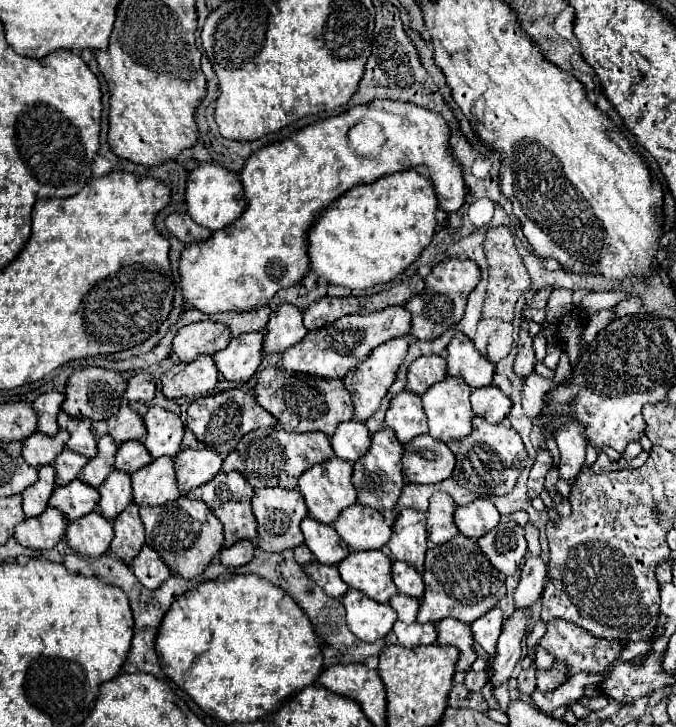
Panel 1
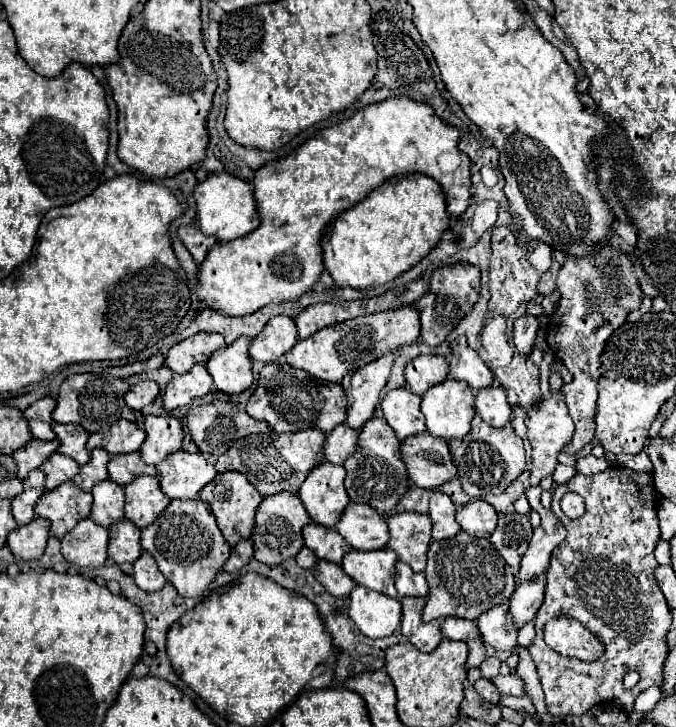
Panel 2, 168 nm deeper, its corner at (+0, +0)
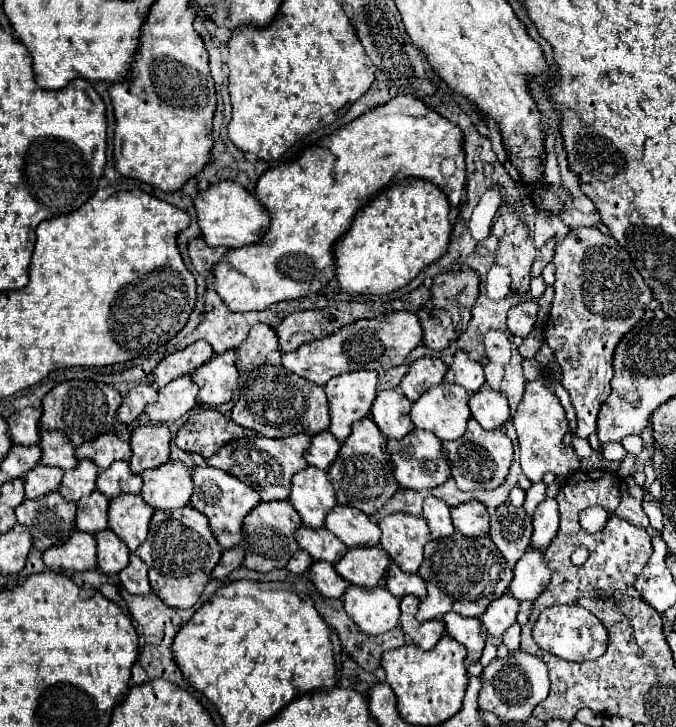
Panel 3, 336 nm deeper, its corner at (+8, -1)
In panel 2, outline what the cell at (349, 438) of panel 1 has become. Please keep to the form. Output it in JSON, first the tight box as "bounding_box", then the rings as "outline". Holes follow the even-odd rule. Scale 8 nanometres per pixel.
{"bounding_box":[325,425,357,465],"outline":[[[337,425],[325,439],[325,459],[343,465],[357,449],[357,429],[349,429],[349,425]]]}

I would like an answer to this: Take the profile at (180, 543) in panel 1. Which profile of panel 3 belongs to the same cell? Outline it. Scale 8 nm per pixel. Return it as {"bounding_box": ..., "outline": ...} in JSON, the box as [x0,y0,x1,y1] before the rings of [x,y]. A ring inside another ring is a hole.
{"bounding_box":[135,506,221,608],"outline":[[[183,506],[183,508],[171,510],[171,512],[157,510],[151,518],[151,524],[149,524],[149,536],[137,548],[135,554],[141,556],[141,560],[149,566],[149,584],[151,584],[153,592],[161,598],[161,602],[165,602],[165,606],[169,606],[169,608],[191,608],[199,600],[203,588],[209,582],[211,570],[217,566],[217,562],[221,558],[221,546],[217,544],[215,536],[211,534],[207,516],[203,516],[199,510],[195,510],[191,506]]]}

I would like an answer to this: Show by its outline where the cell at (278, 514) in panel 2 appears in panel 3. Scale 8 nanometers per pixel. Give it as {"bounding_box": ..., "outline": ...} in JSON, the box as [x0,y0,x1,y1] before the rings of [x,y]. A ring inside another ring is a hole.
{"bounding_box":[243,500,303,574],"outline":[[[287,500],[261,502],[255,510],[247,514],[243,522],[243,550],[245,550],[243,566],[255,572],[263,572],[263,574],[273,568],[285,568],[289,558],[299,550],[295,542],[295,530],[301,524],[303,522],[297,510]]]}

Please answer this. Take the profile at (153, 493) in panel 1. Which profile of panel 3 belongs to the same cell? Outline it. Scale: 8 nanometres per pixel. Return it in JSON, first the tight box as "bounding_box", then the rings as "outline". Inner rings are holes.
{"bounding_box":[109,494,153,552],"outline":[[[121,494],[109,504],[109,528],[127,544],[129,552],[135,552],[147,538],[149,520],[153,508],[147,506],[139,494]]]}

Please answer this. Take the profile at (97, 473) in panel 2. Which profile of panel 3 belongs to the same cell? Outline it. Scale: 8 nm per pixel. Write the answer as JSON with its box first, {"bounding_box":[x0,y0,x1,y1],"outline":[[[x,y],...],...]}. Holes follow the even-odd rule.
{"bounding_box":[59,460,97,502],"outline":[[[81,460],[75,470],[67,470],[63,476],[63,482],[59,486],[59,492],[65,500],[77,502],[83,496],[89,496],[95,490],[97,480],[97,466],[91,460]]]}

